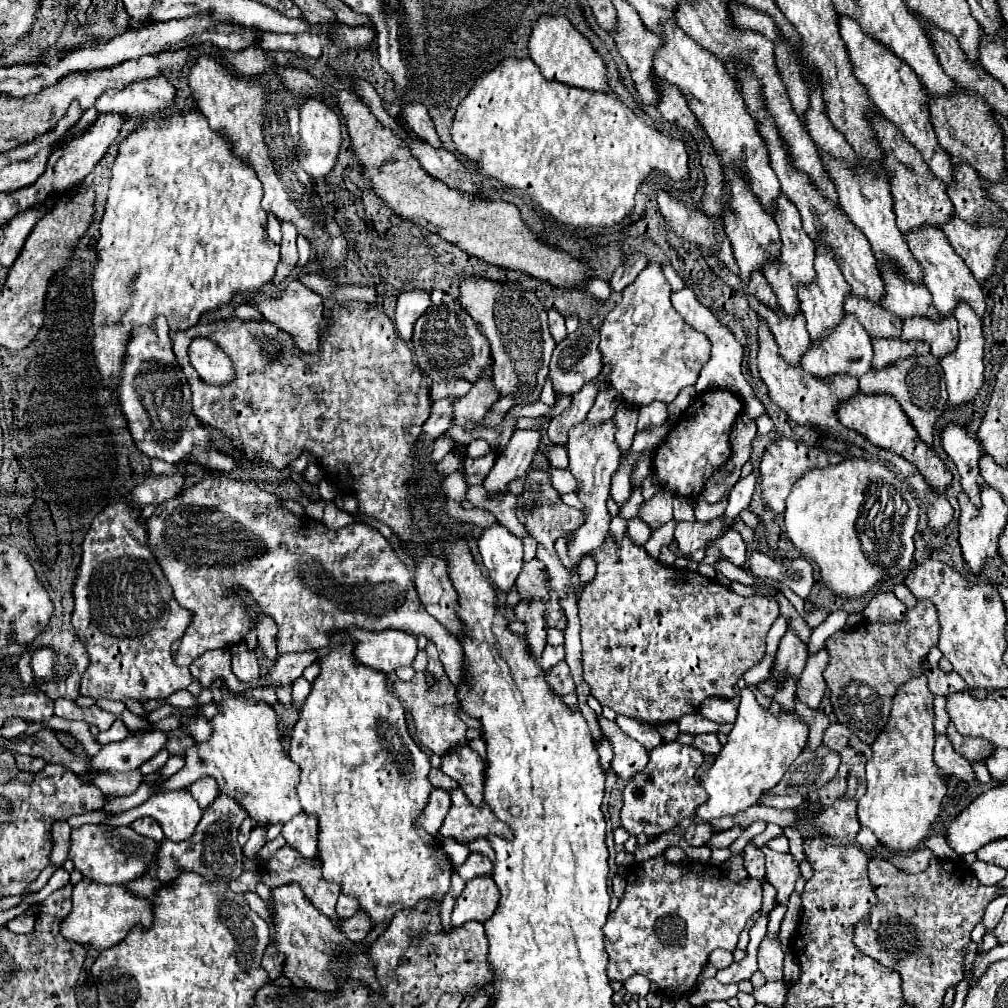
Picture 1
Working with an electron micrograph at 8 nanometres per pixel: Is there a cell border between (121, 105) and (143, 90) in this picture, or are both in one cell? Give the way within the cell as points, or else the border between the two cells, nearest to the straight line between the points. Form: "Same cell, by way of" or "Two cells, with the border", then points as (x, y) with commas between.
Same cell, by way of (136, 99)

